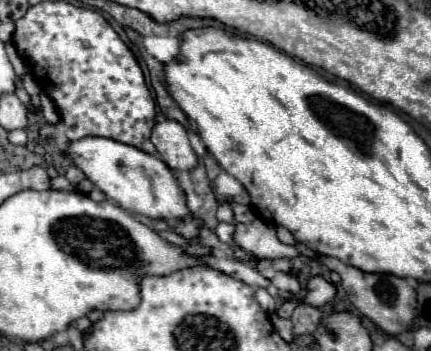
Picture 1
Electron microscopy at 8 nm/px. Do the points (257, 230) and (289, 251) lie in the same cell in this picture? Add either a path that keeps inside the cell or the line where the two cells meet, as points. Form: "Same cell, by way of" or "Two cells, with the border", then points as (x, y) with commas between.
Same cell, by way of (287, 251)

